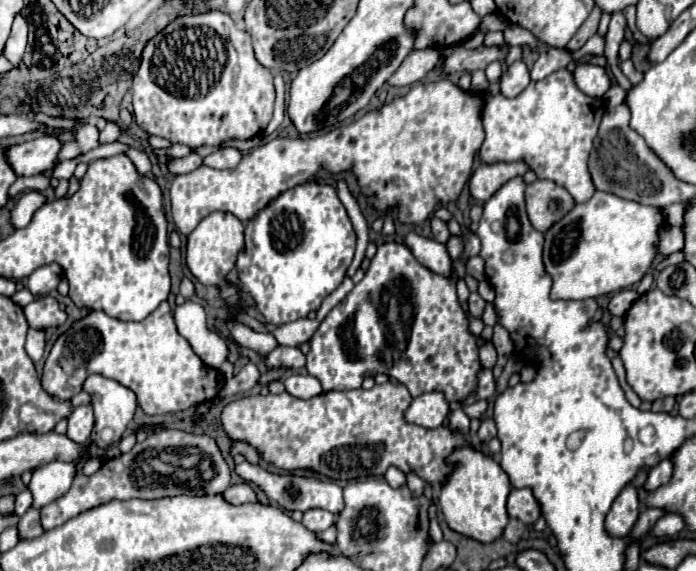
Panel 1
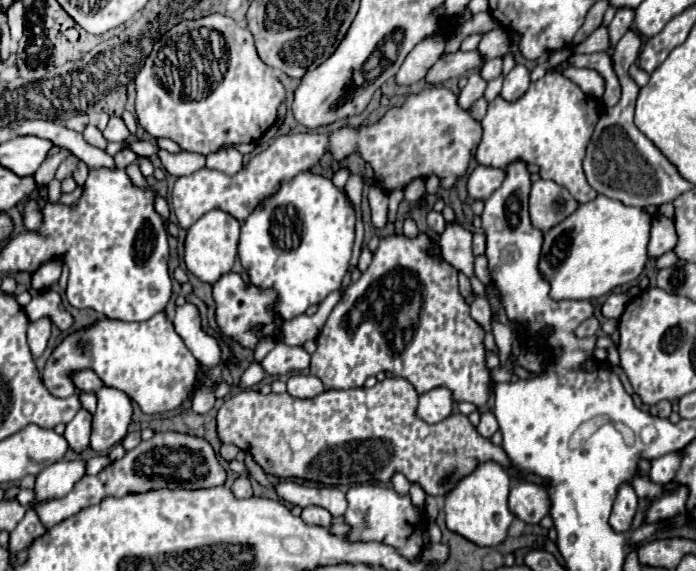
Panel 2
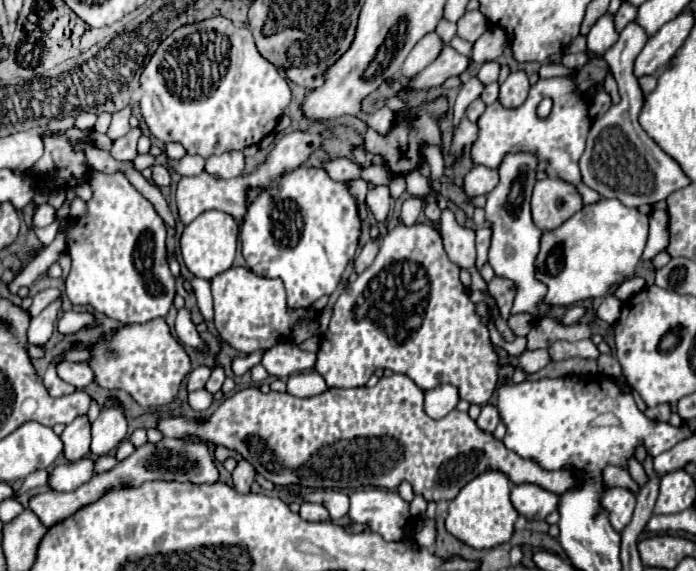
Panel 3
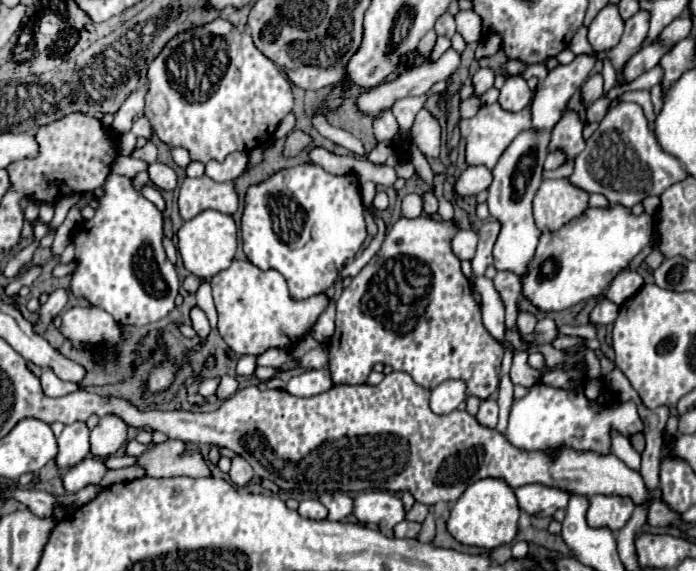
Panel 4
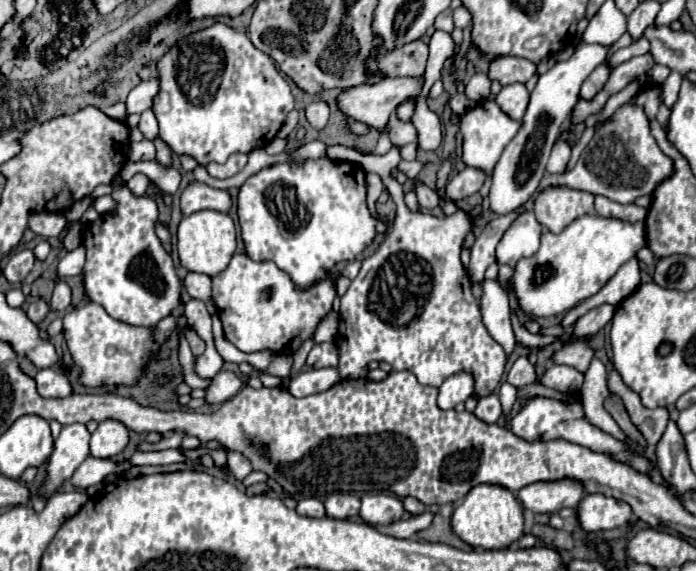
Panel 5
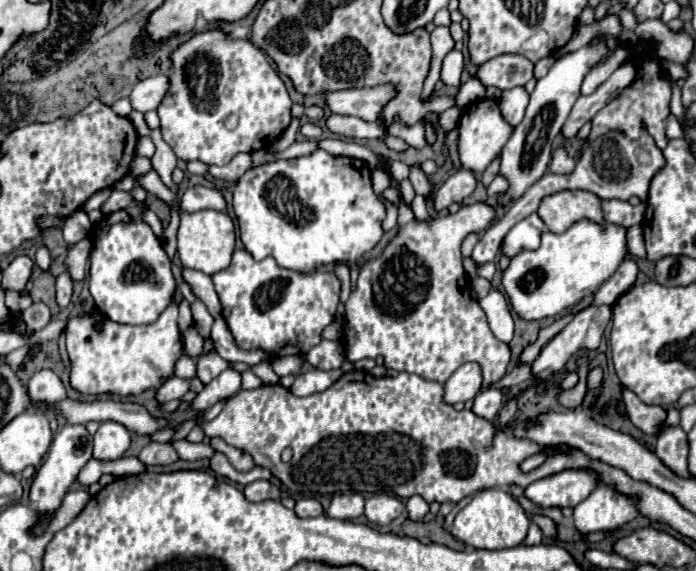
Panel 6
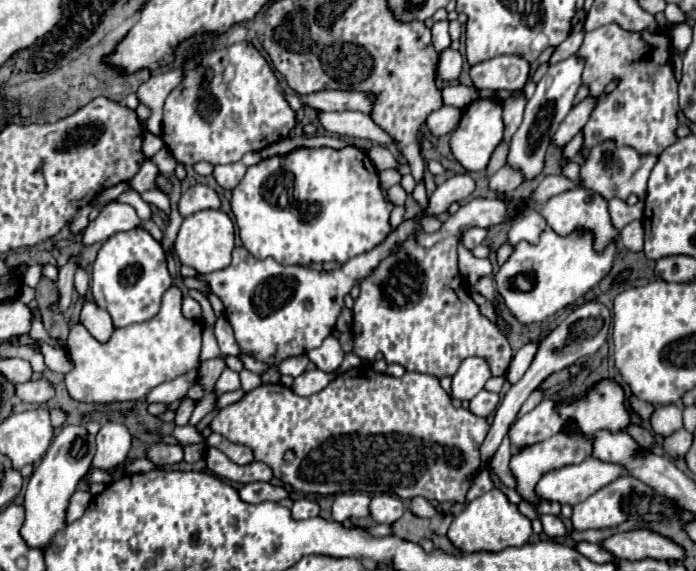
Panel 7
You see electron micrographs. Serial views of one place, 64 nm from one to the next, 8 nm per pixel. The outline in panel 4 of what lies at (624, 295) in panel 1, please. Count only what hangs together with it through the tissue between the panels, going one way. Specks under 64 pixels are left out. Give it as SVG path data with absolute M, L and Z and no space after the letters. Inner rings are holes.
M602 300L594 306L594 310L590 312L590 324L592 326L600 326L600 324L612 324L618 316L618 306L612 304L610 300Z

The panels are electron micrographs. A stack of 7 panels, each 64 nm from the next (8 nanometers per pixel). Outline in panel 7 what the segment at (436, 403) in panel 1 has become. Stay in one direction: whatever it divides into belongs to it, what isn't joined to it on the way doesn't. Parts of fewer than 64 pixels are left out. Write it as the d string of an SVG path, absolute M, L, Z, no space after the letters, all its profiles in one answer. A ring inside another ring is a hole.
M466 358L452 376L452 396L458 400L472 400L488 378L492 378L492 370L488 370L484 358Z

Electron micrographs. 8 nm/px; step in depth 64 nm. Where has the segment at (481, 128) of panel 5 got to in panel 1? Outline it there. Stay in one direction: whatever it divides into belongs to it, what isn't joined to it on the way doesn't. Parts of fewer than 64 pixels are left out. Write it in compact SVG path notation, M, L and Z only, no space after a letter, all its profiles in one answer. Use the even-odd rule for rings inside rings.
M560 68L544 80L530 82L516 98L496 94L486 102L482 114L486 138L480 148L480 160L484 164L522 160L538 178L552 180L566 188L574 202L588 202L596 192L588 172L588 154L604 110L604 100L586 96L574 84L572 74L566 68Z

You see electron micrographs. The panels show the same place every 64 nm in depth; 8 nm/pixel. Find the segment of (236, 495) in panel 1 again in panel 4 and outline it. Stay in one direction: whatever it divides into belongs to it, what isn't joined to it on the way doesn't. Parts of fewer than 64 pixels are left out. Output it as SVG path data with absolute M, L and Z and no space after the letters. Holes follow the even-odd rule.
M234 456L234 458L232 458L232 468L230 468L230 478L232 478L232 482L238 484L238 486L246 486L252 476L254 476L252 466L250 466L242 456Z

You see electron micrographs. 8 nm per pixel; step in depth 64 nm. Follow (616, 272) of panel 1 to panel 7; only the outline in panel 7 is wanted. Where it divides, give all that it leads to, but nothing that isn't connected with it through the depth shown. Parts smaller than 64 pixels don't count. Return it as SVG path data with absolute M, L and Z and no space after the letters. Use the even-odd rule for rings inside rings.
M546 228L540 234L538 244L518 242L510 258L498 268L492 278L496 284L496 294L514 314L514 318L522 324L532 324L546 320L594 288L604 278L604 274L608 274L614 258L614 244L610 244L602 254L594 252L592 234L574 232L562 238L552 228Z

